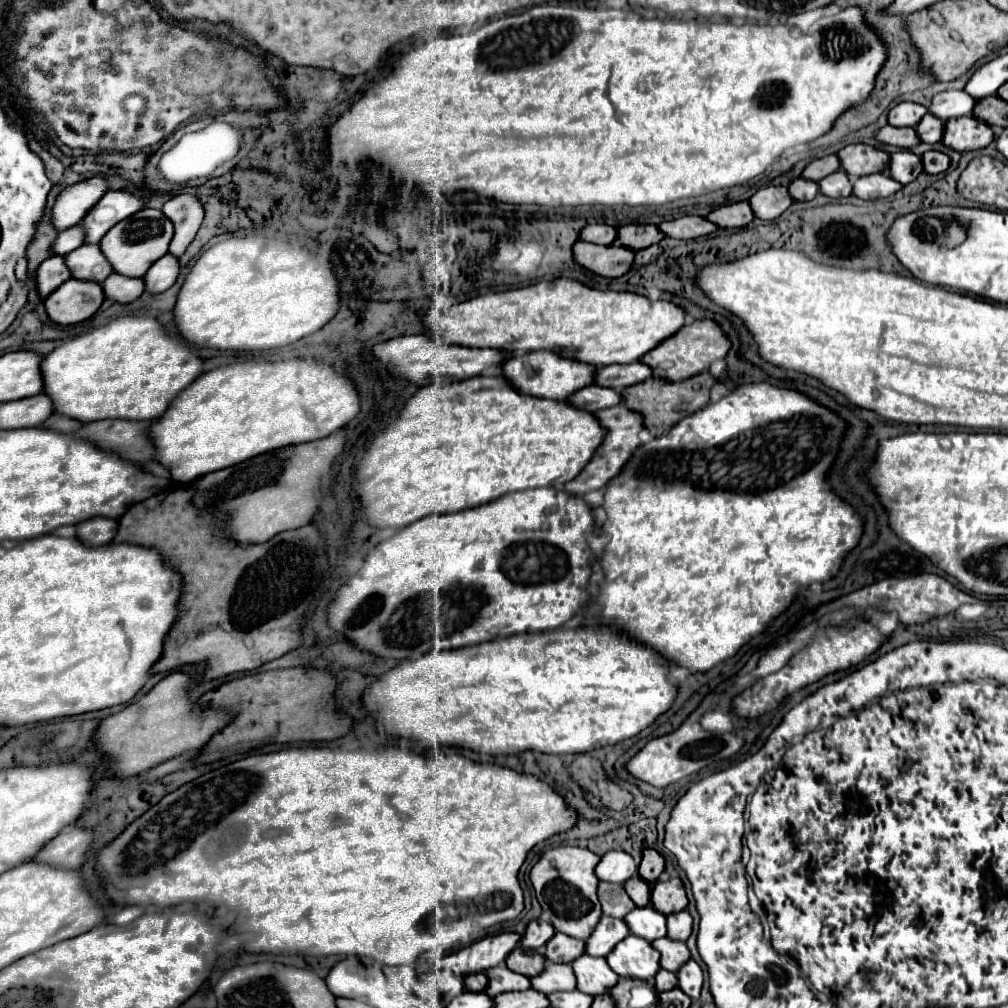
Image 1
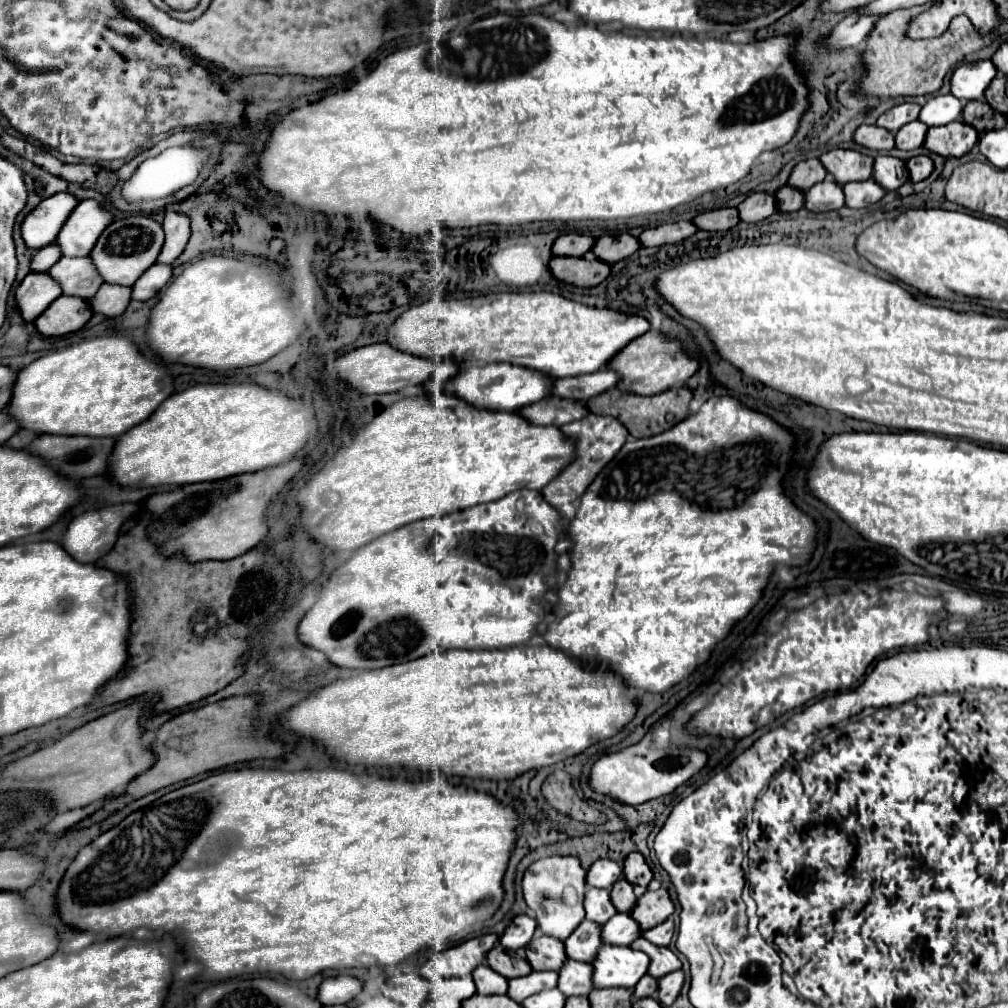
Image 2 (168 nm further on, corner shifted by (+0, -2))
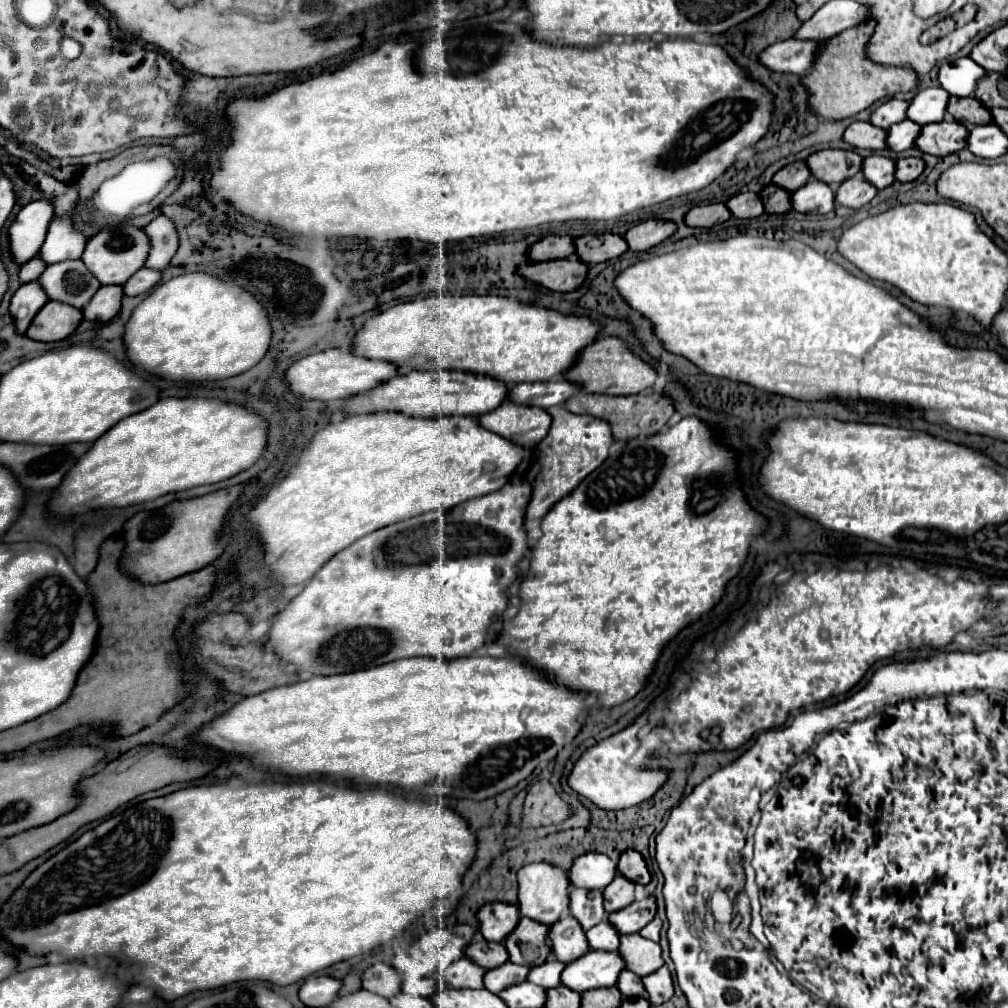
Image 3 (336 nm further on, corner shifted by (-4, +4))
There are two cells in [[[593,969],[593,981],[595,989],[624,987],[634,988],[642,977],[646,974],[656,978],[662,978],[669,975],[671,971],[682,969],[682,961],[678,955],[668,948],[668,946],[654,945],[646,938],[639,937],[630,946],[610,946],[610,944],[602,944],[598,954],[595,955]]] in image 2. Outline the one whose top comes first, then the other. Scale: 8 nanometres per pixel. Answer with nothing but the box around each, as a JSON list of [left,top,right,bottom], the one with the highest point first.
[[630,936,682,978],[592,944,650,989]]

